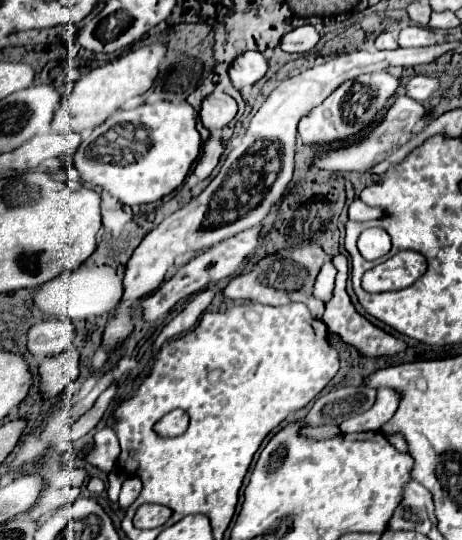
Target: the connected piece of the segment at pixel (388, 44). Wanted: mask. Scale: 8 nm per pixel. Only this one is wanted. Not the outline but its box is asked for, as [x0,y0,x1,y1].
[375,32,397,50]

